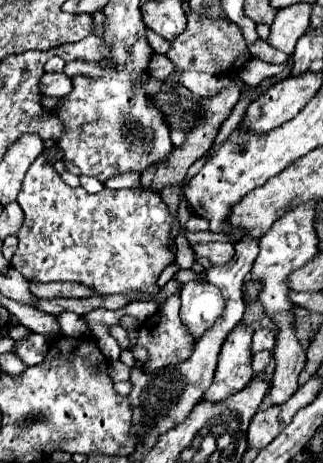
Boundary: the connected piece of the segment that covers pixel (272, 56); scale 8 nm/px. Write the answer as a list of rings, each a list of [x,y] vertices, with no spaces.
[[[257,39],[257,43],[251,43],[249,53],[251,57],[267,61],[267,63],[285,63],[289,59],[289,55],[285,55],[283,51],[277,51],[275,47],[269,47],[269,43],[263,39]]]

